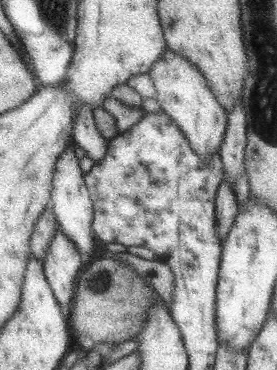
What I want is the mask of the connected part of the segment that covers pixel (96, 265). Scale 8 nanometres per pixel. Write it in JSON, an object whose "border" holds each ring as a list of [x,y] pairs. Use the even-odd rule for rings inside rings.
{"border":[[[102,255],[85,265],[76,285],[71,323],[78,344],[124,342],[135,338],[148,321],[156,291],[133,267],[121,260]]]}

